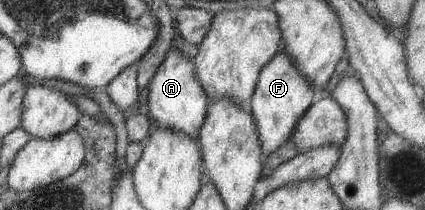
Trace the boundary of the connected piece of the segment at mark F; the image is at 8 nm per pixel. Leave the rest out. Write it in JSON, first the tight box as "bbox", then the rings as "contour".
{"bbox":[251,47,316,159],"contour":[[[281,47],[271,57],[271,61],[267,61],[267,65],[263,65],[263,69],[259,71],[255,91],[251,95],[251,119],[255,123],[255,133],[259,139],[263,159],[274,155],[278,148],[288,143],[299,117],[309,109],[316,98],[313,87],[309,87],[309,81],[297,71],[293,61]]]}

